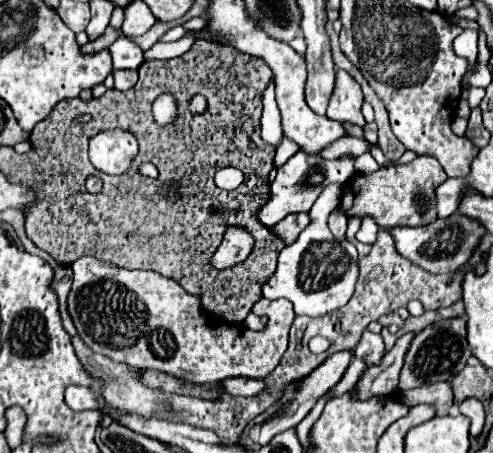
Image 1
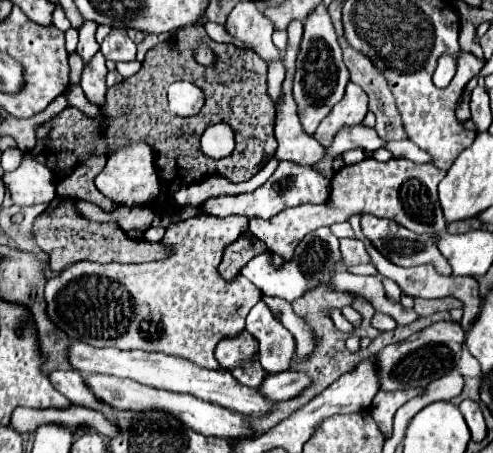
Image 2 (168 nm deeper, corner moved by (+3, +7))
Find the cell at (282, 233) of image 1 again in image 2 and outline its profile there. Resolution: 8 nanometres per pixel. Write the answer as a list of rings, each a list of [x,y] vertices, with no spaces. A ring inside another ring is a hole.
[[[367,157],[361,163],[341,167],[333,175],[327,203],[289,207],[271,219],[251,219],[249,229],[255,237],[267,243],[269,251],[281,255],[283,259],[293,255],[293,249],[309,231],[337,221],[347,221],[351,215],[363,213],[393,219],[413,233],[439,233],[445,227],[437,197],[437,185],[443,177],[445,171],[437,169],[433,163],[413,163],[409,159],[389,159],[387,163],[379,163],[373,157]]]

